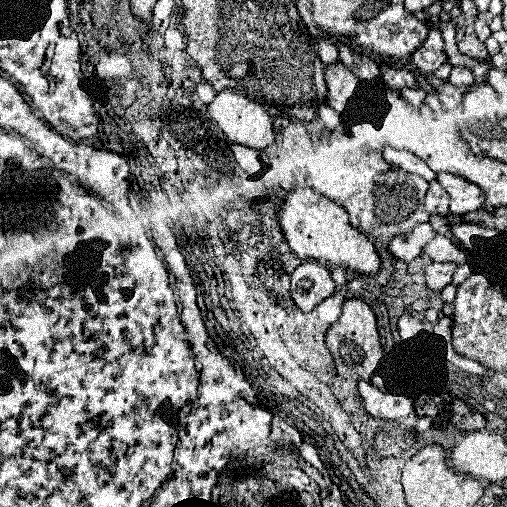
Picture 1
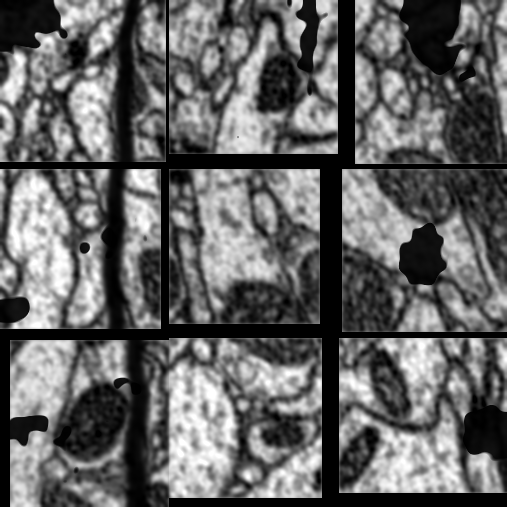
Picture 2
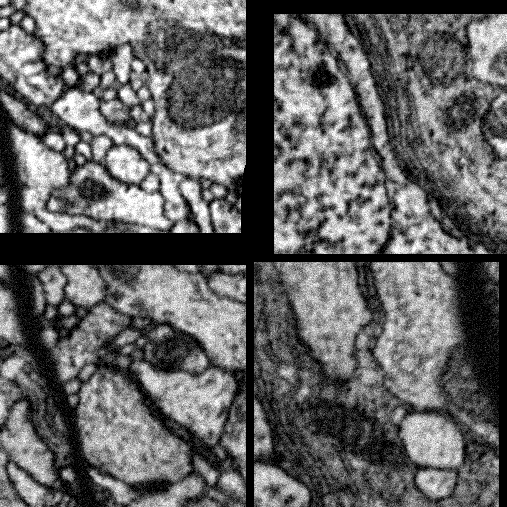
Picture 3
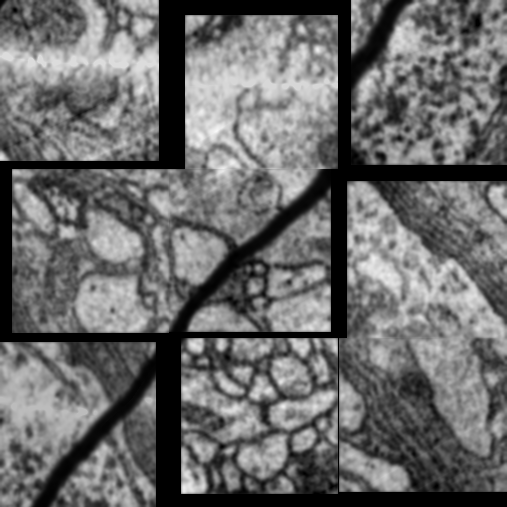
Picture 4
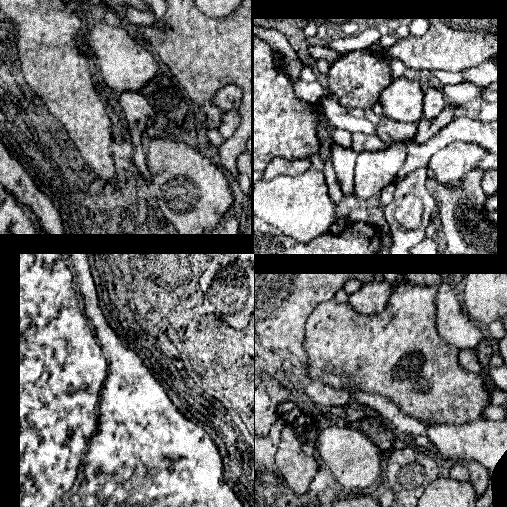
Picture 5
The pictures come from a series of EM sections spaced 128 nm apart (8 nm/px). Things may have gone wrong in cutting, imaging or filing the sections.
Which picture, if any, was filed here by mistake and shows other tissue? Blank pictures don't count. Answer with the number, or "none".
2

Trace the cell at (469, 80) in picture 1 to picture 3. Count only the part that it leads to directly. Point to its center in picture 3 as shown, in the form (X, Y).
(100, 145)

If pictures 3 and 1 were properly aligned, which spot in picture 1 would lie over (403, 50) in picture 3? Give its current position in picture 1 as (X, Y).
(199, 218)

